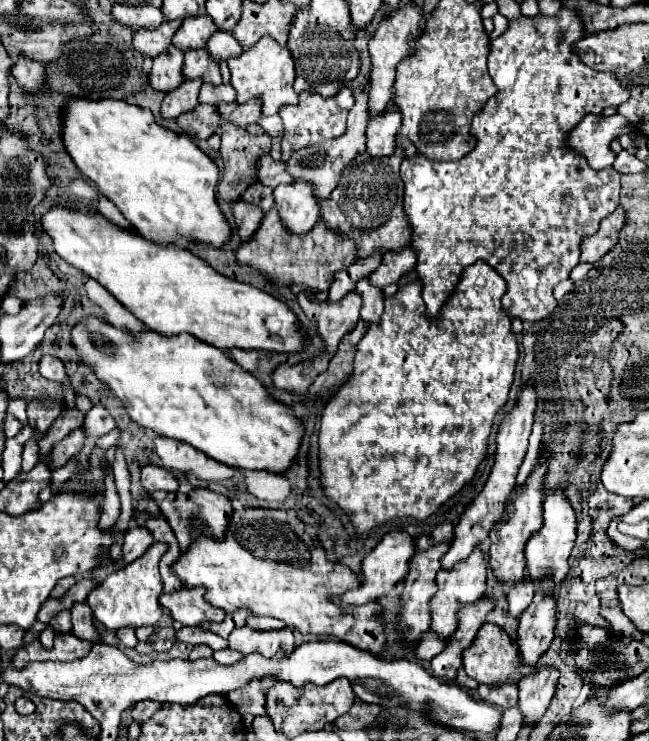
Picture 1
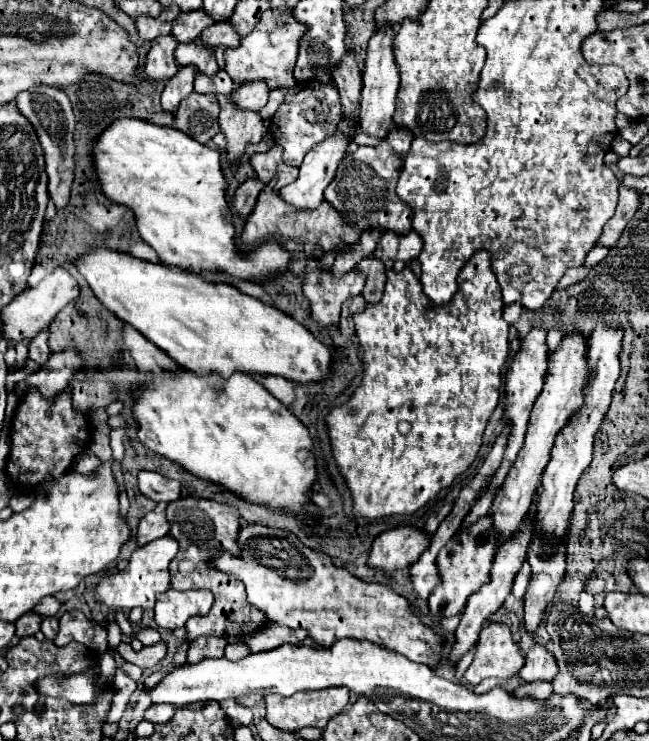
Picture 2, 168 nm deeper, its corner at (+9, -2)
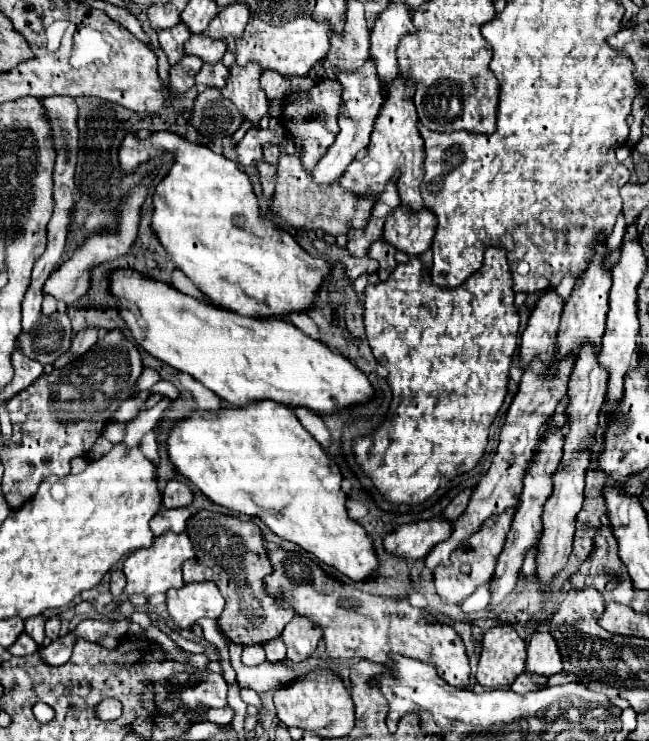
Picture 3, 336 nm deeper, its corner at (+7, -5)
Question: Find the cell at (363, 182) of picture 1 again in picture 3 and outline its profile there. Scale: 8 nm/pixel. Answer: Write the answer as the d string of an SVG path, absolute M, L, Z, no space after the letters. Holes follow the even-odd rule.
M399 75L387 87L385 103L373 125L367 155L361 161L353 161L347 167L347 171L341 177L341 187L357 195L371 195L377 199L381 195L381 189L385 189L385 185L389 183L389 177L393 177L393 173L401 169L401 177L397 181L401 203L411 205L415 211L419 211L423 207L423 199L419 193L419 185L425 177L423 159L425 159L425 151L423 151L421 135L417 131L417 111L413 105L413 81Z

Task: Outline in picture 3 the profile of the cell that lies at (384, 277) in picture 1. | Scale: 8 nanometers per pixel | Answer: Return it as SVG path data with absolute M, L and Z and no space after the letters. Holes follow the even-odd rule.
M397 205L385 221L383 237L407 255L421 255L431 247L435 229L437 217L427 207L413 211L405 205Z

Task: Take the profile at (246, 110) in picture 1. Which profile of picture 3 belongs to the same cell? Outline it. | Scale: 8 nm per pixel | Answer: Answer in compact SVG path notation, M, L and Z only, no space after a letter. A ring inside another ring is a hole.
M267 69L261 75L261 87L265 89L269 99L283 99L291 93L291 81L287 77L283 77L281 73L271 71L271 69Z

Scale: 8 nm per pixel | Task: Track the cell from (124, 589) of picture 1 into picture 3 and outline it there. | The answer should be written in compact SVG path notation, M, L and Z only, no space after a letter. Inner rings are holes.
M163 533L159 535L149 549L137 549L133 555L125 559L125 575L127 575L127 595L135 593L145 593L145 595L155 595L155 593L165 593L169 589L179 589L183 585L181 577L181 565L187 559L193 559L195 551L193 545L187 537L187 533Z

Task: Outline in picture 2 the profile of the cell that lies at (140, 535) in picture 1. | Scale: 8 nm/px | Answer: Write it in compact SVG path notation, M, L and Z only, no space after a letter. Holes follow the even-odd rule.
M159 508L141 518L135 542L137 542L137 546L145 546L147 542L151 542L155 538L165 536L167 532L169 532L169 526L167 526L167 518L165 518L165 510Z

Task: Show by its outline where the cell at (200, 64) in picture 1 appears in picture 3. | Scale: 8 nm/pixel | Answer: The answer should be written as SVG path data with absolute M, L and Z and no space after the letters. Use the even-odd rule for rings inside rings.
M191 35L185 41L185 53L197 55L205 63L217 63L227 51L227 43L223 39L211 39L207 35Z

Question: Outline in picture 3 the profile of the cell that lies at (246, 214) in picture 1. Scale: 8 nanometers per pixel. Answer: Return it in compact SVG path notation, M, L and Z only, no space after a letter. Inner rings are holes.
M259 161L257 163L257 169L259 169L259 175L261 175L261 185L263 185L263 193L267 197L273 195L275 191L275 181L277 181L277 169L265 161Z

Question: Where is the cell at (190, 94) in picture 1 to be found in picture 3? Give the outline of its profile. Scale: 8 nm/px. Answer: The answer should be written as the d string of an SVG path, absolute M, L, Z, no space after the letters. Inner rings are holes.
M185 55L177 65L169 69L169 91L173 95L183 95L187 89L195 85L195 77L201 69L203 61L195 55Z

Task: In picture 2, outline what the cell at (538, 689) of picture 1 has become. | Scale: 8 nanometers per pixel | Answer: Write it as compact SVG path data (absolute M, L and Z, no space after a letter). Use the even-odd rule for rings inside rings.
M533 646L527 652L527 662L525 666L519 670L519 678L525 682L535 682L535 680L547 680L551 682L557 674L557 662L555 658L549 654L547 648L543 646Z

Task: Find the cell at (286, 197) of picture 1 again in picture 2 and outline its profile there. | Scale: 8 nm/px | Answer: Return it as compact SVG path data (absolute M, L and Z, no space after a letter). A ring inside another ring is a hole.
M341 120L339 128L337 128L337 134L331 136L331 138L327 138L327 140L323 140L321 144L317 144L317 146L305 156L305 160L303 160L303 164L301 164L301 168L299 168L299 178L297 178L295 182L283 186L283 188L279 190L279 196L281 196L287 204L295 206L297 210L313 210L313 208L317 208L319 202L323 202L323 190L325 190L327 184L335 178L337 164L341 162L341 158L343 158L343 156L347 154L347 150L349 150L347 146L349 146L349 140L347 140L347 122Z

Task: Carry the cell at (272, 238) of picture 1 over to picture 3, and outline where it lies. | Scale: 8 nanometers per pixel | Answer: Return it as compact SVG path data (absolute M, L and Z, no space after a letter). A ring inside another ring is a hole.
M281 153L279 165L277 165L277 189L273 195L273 207L275 207L277 215L283 221L287 221L289 225L293 225L297 229L305 229L305 231L323 231L323 233L329 233L335 237L347 235L353 225L357 229L365 227L373 205L375 205L373 199L353 195L347 189L343 189L339 185L339 179L335 179L329 185L315 183L311 173L301 167L299 155Z

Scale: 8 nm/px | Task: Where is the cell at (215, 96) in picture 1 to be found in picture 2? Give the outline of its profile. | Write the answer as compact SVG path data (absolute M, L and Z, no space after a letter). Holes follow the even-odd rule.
M219 70L215 76L205 76L205 74L197 74L195 78L195 92L197 94L223 94L223 96L231 96L233 94L233 82L229 78L229 74L225 70Z

